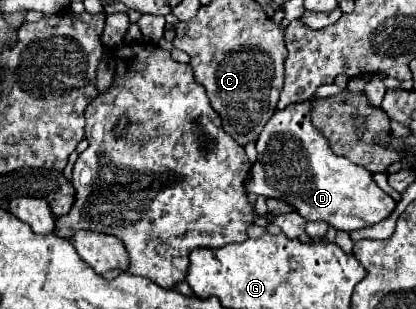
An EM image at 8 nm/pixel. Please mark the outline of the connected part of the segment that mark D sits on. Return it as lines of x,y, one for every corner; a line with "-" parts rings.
311,101
277,111
257,139
257,161
251,167
247,191
289,203
307,221
327,221
339,231
357,231
389,217
397,203
377,187
373,175
359,165
335,157
311,123

